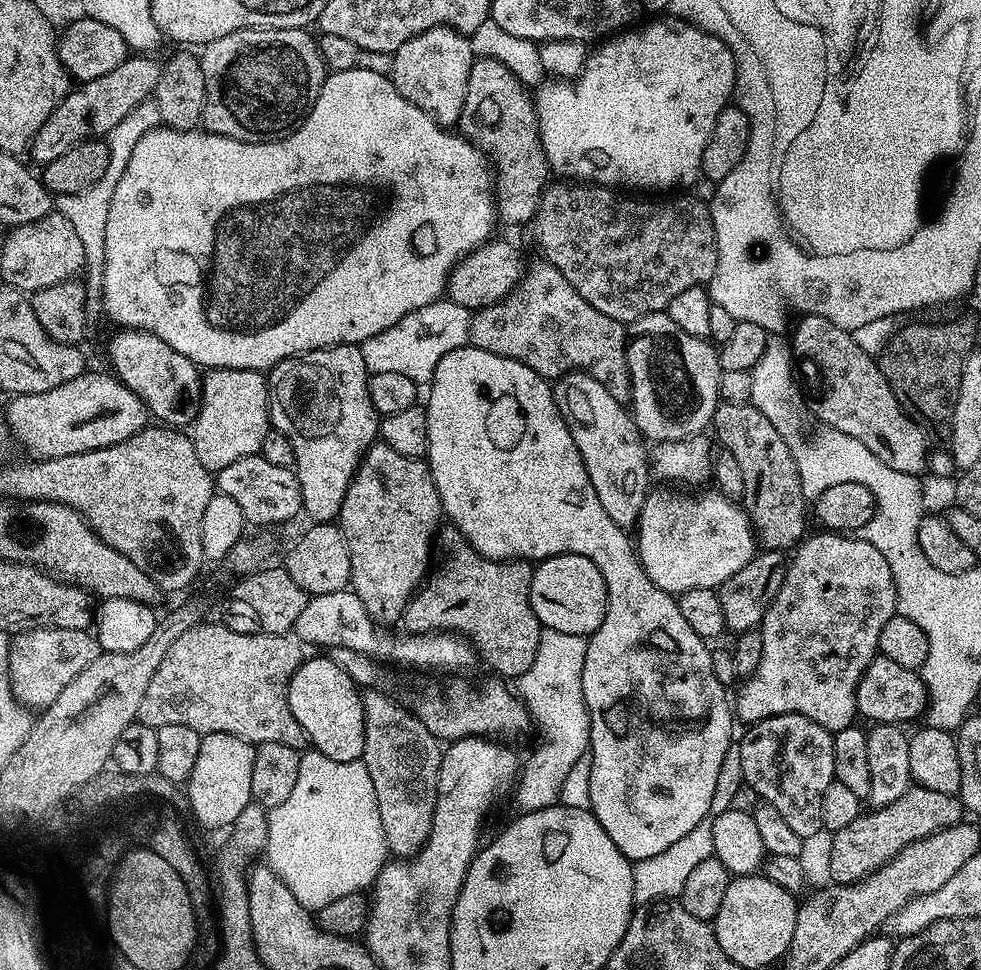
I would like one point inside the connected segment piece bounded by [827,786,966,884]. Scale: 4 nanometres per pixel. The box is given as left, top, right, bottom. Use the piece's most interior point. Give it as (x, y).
(878, 835)

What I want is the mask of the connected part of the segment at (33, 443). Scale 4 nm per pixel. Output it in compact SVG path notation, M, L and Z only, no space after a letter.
M85 370L78 378L54 386L42 394L13 395L6 419L15 443L40 460L66 458L66 454L82 454L118 442L126 442L134 434L149 427L148 407L115 375Z

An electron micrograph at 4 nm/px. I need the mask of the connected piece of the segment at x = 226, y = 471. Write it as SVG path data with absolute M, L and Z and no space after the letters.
M259 454L238 458L238 462L226 466L215 473L214 484L219 495L231 498L244 515L245 521L252 524L284 524L301 515L302 486L295 471L286 466L274 466Z

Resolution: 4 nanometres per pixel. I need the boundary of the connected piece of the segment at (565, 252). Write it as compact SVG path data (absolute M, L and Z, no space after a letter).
M552 182L540 195L540 205L530 222L530 229L532 228L532 236L536 239L536 244L540 247L541 254L544 255L541 257L547 263L553 264L558 270L558 274L562 274L562 278L566 278L566 282L570 282L570 286L574 286L574 290L578 290L578 294L582 294L582 298L586 298L586 302L590 302L590 306L594 306L594 310L602 310L602 314L606 314L606 318L614 318L622 325L631 326L644 316L665 311L670 298L675 298L677 294L682 294L682 290L707 285L708 281L712 279L712 275L716 272L716 267L718 266L718 242L714 234L711 207L695 195L692 195L693 197L688 195L692 194L664 194L661 195L664 196L661 200L639 200L636 197L639 195L625 194L615 187L603 184Z

